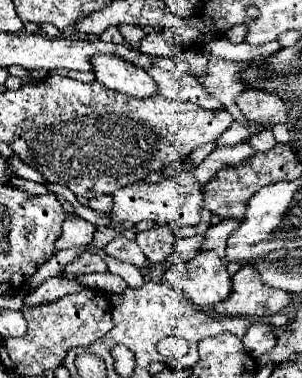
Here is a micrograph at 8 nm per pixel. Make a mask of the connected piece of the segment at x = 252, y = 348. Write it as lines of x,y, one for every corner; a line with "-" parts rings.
253,323
247,331
247,335
243,337
243,345
245,345
245,351
257,359
259,355
271,351
277,343
277,337
275,337
275,331
267,325
267,323

